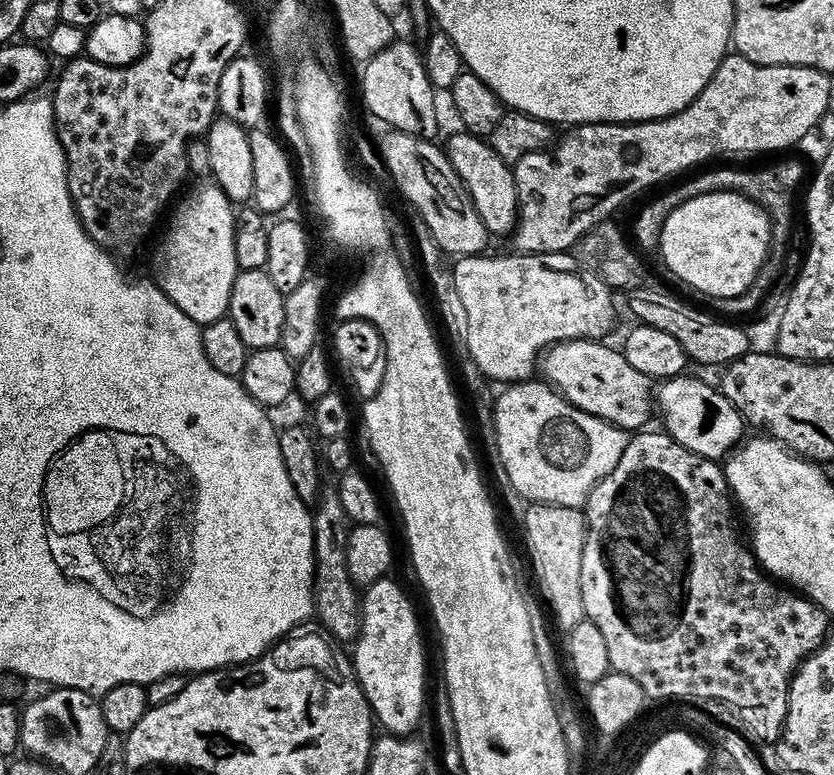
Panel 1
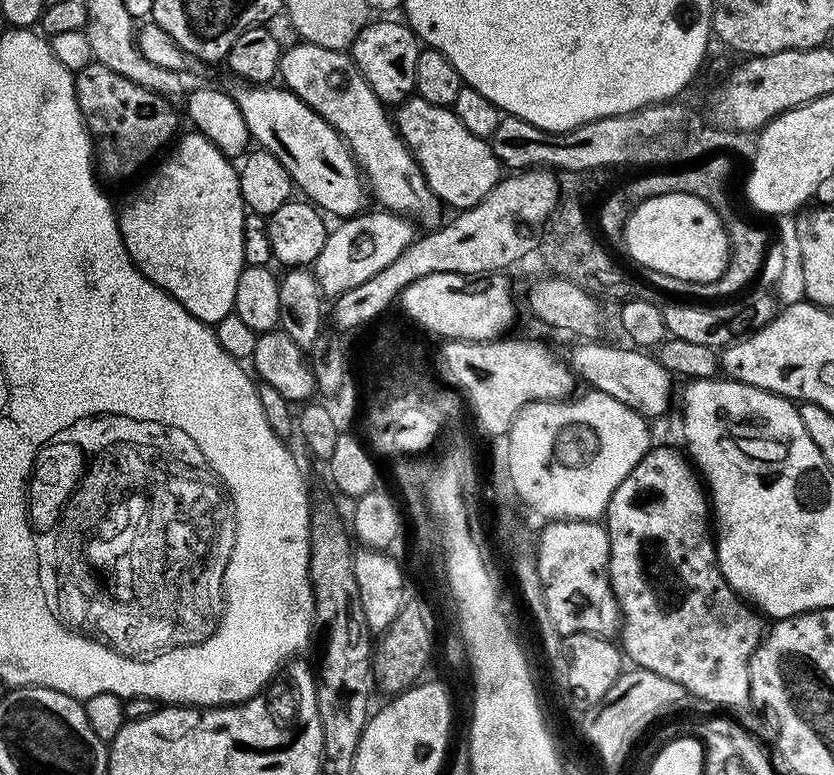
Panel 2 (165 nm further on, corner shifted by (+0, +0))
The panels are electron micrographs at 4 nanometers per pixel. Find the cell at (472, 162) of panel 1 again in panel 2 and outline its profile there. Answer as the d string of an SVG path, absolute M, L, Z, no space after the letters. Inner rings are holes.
M413 94L395 109L394 123L441 205L449 204L452 210L478 206L501 180L502 165L491 143L470 134L451 108L434 106Z

